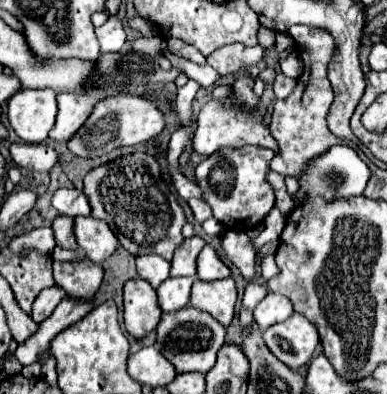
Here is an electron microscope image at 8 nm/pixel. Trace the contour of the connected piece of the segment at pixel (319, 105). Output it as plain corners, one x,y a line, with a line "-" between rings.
293,25
289,29
289,35
293,37
299,57
305,63
305,71
299,77
297,87
289,95
289,99
277,101
273,107
271,135
277,139
279,153
273,157
269,167
275,173
297,179
307,167
307,161
323,155
325,149
331,149
333,145
339,143
339,139
335,139
335,135
327,129
327,113
333,101
333,89
327,79
327,65
335,53
335,43
327,31
307,27
307,25

